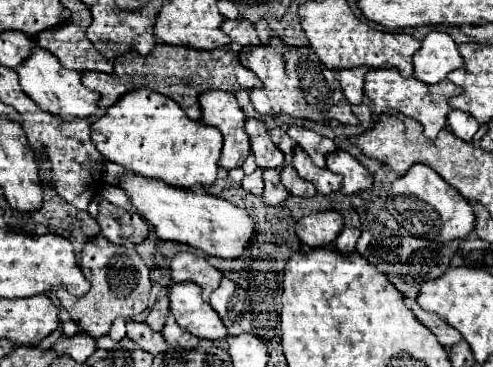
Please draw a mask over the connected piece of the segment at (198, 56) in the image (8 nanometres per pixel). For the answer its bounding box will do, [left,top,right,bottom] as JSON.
[82,44,262,120]

